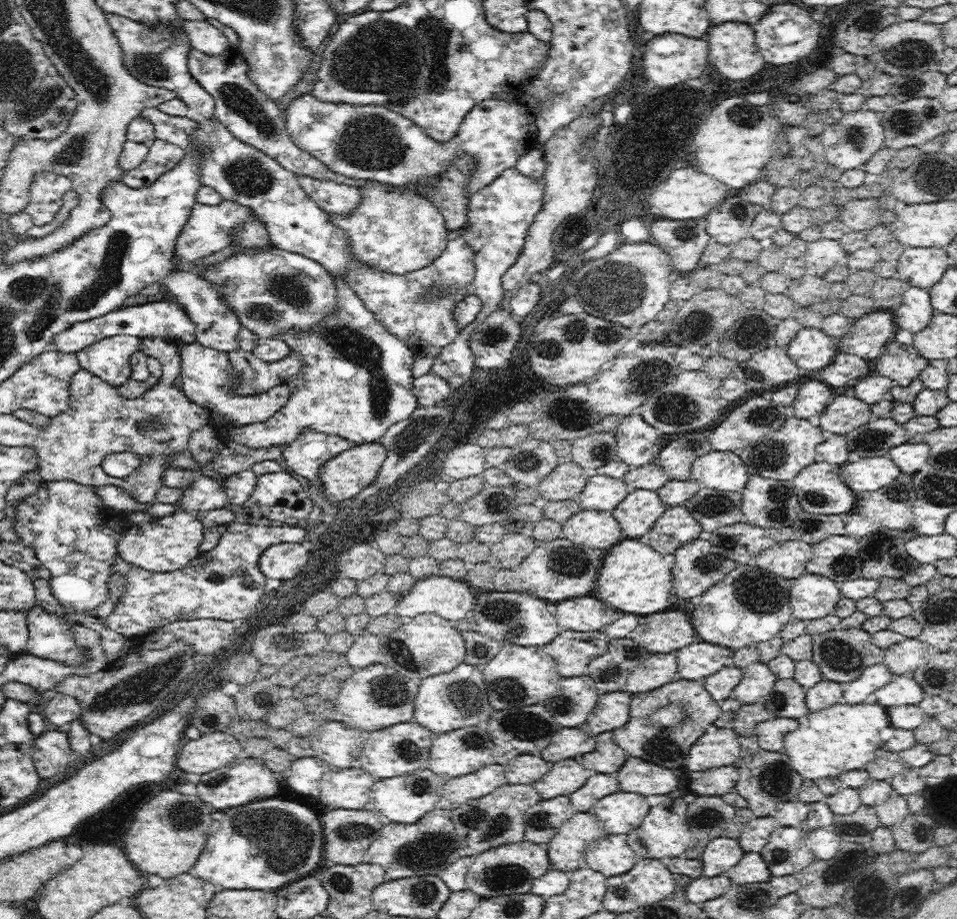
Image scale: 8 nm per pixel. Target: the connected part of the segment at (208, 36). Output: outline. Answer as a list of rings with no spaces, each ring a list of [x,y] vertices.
[[[184,20],[183,31],[192,47],[208,54],[221,54],[232,46],[224,33],[206,20]]]

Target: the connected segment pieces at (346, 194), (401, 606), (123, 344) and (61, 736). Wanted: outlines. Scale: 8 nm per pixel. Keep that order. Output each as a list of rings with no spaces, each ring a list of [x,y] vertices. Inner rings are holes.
[[[298,176],[298,179],[306,195],[325,213],[347,215],[354,212],[362,202],[362,192],[354,185],[314,180],[304,176]]]
[[[432,575],[416,580],[406,596],[398,598],[394,612],[398,617],[410,618],[415,618],[425,613],[433,613],[453,623],[461,622],[465,620],[465,615],[473,610],[475,597],[476,592],[472,590],[466,580]]]
[[[116,335],[99,340],[97,343],[78,351],[76,355],[81,368],[99,376],[108,384],[119,387],[131,378],[130,356],[136,351],[142,351],[142,339],[140,337]]]
[[[59,730],[42,732],[32,746],[33,763],[42,781],[60,774],[60,770],[66,767],[73,756],[69,733]]]

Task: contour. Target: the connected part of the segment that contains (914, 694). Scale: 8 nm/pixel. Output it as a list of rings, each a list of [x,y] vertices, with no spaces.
[[[909,674],[895,676],[889,684],[876,690],[874,696],[886,708],[892,705],[915,704],[924,698],[923,689]]]

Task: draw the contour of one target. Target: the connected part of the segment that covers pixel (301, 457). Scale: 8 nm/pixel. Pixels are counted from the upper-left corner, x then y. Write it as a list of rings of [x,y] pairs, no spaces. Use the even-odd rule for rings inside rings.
[[[306,428],[296,440],[283,448],[283,456],[293,474],[304,476],[320,487],[318,472],[321,466],[353,444],[341,436],[314,432]]]

